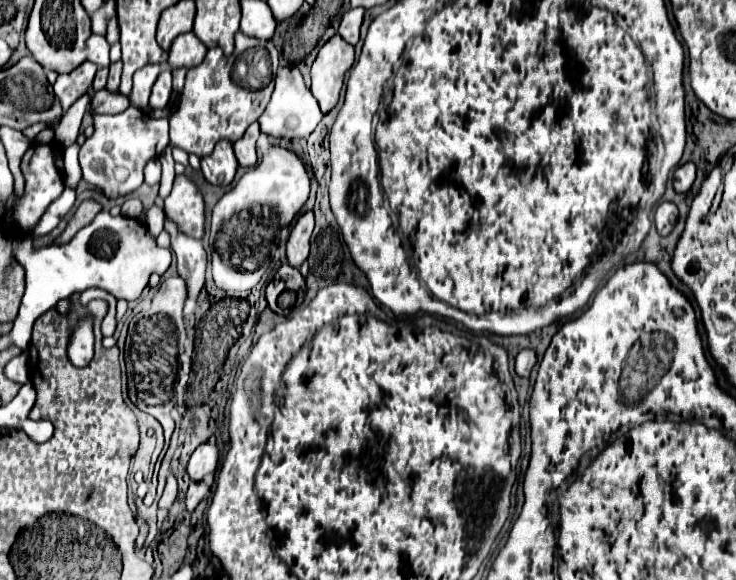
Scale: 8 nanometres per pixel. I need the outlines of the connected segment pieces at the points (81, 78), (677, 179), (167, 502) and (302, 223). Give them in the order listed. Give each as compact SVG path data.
M85 62L79 68L75 68L75 72L71 74L61 74L53 86L57 98L61 100L63 108L69 108L69 104L73 104L79 96L83 96L89 86L93 84L97 66L93 62Z
M687 162L675 170L673 174L675 192L689 192L693 182L695 182L695 164L693 162Z
M169 474L169 476L167 476L167 486L165 486L165 492L163 492L161 500L159 500L159 508L169 510L169 508L173 506L175 498L177 498L177 480L175 480L175 476L173 476L173 474Z
M305 212L299 216L287 240L287 262L293 266L288 267L289 271L299 272L296 268L301 268L301 264L307 260L311 250L311 234L313 234L313 212Z

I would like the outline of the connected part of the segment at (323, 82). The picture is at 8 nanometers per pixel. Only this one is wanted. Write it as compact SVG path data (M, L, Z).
M339 34L319 50L311 66L311 94L319 102L323 114L329 114L339 100L345 72L353 66L353 46L345 44Z

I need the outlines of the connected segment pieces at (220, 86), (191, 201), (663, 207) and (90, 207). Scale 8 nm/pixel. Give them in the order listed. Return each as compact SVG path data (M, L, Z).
M237 32L233 56L227 58L219 46L213 46L207 50L207 56L201 64L189 68L187 78L185 78L185 88L179 98L179 106L169 118L171 122L169 146L171 148L181 148L187 154L197 154L199 158L209 156L213 152L213 146L221 138L227 138L227 140L241 138L247 126L253 124L261 116L267 102L271 100L273 82L267 82L263 88L257 88L257 90L247 90L231 78L235 58L241 52L245 52L249 46L259 46L259 42L255 38L245 36L243 32Z
M175 176L173 190L165 198L165 214L175 220L187 236L201 238L205 234L203 198L187 176Z
M661 202L655 210L655 226L657 226L657 232L661 236L667 236L673 226L677 224L677 218L679 218L679 210L673 202Z
M83 202L83 204L77 208L75 216L69 220L65 232L57 238L55 244L65 244L65 242L69 242L69 240L75 236L77 230L81 230L85 224L89 224L89 222L93 220L93 216L97 216L99 210L101 210L101 206L99 206L97 202Z

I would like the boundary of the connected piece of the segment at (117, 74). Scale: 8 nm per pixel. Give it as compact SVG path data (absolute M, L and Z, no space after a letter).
M117 62L117 64L111 64L109 66L109 80L107 80L107 90L109 92L119 92L119 82L121 82L121 62Z

